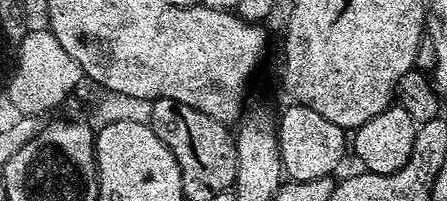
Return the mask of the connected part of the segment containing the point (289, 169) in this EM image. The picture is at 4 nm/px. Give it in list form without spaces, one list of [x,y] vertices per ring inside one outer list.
[[[289,103],[289,106],[279,113],[277,142],[281,144],[284,176],[291,181],[333,177],[345,153],[347,157],[346,130],[330,123],[328,119],[323,119],[323,115],[311,111],[311,107],[303,107],[296,103]]]

